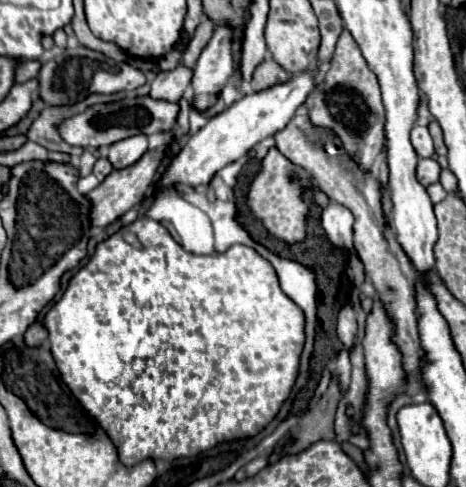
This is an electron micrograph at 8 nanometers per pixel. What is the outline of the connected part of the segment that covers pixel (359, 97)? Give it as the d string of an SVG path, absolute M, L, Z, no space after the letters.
M349 31L341 33L331 67L325 73L325 79L307 97L305 107L309 121L315 127L331 129L341 141L345 153L359 165L363 173L369 173L385 145L385 109L377 75L369 69L365 57L361 57L361 49Z

